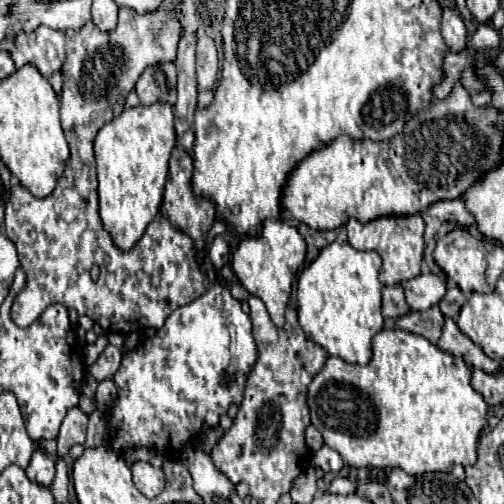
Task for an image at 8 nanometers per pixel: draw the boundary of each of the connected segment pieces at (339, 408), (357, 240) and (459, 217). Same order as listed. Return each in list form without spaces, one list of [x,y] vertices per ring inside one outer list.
[[[382,330],[374,336],[374,356],[366,366],[352,366],[340,358],[328,358],[324,364],[324,370],[318,372],[318,376],[312,380],[310,388],[308,388],[308,406],[310,406],[310,414],[312,414],[312,426],[320,430],[320,434],[324,436],[324,442],[334,448],[344,464],[352,466],[352,468],[362,468],[362,466],[372,466],[372,468],[402,468],[406,474],[426,474],[426,472],[450,472],[454,464],[462,464],[462,466],[474,466],[476,464],[476,450],[478,450],[478,442],[482,438],[484,428],[488,426],[488,402],[482,398],[480,392],[474,390],[472,382],[472,370],[466,364],[464,358],[456,358],[452,354],[440,352],[434,344],[430,344],[428,340],[424,340],[422,336],[416,336],[412,332],[406,330]]]
[[[408,216],[408,218],[378,218],[374,222],[362,224],[358,220],[348,220],[348,242],[356,250],[374,250],[382,258],[382,270],[380,270],[380,282],[384,286],[388,284],[404,284],[410,278],[416,278],[420,274],[420,262],[424,254],[424,220],[422,216]]]
[[[446,200],[440,204],[432,204],[432,208],[426,210],[430,216],[436,216],[442,222],[456,222],[460,226],[474,226],[476,220],[466,208],[464,200]]]

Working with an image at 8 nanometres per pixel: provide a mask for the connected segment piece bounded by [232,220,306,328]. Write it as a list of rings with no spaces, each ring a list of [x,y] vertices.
[[[266,220],[262,236],[244,238],[232,256],[234,274],[250,294],[260,296],[276,328],[284,326],[284,308],[290,300],[292,282],[298,270],[302,268],[304,258],[306,258],[306,240],[294,226],[290,226],[284,220]]]

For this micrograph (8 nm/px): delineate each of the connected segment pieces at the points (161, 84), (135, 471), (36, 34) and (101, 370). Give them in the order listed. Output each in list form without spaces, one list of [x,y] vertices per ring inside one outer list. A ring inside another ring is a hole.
[[[164,62],[164,64],[156,64],[156,66],[148,66],[142,76],[136,82],[136,94],[140,98],[140,102],[144,106],[154,104],[154,102],[168,102],[174,104],[176,102],[176,68],[172,62]]]
[[[134,462],[130,470],[132,470],[134,484],[138,486],[138,490],[146,498],[154,498],[164,490],[166,478],[164,478],[162,468],[154,468],[154,466],[146,464],[146,462]]]
[[[40,26],[28,34],[20,32],[14,36],[10,56],[16,68],[22,68],[28,62],[34,64],[42,76],[50,78],[54,72],[60,72],[66,62],[66,36],[64,32],[46,26]]]
[[[108,344],[108,346],[104,348],[104,352],[98,356],[98,360],[88,368],[88,372],[90,372],[90,376],[96,378],[96,382],[102,382],[102,380],[114,376],[116,368],[120,366],[120,360],[122,360],[120,348]]]

